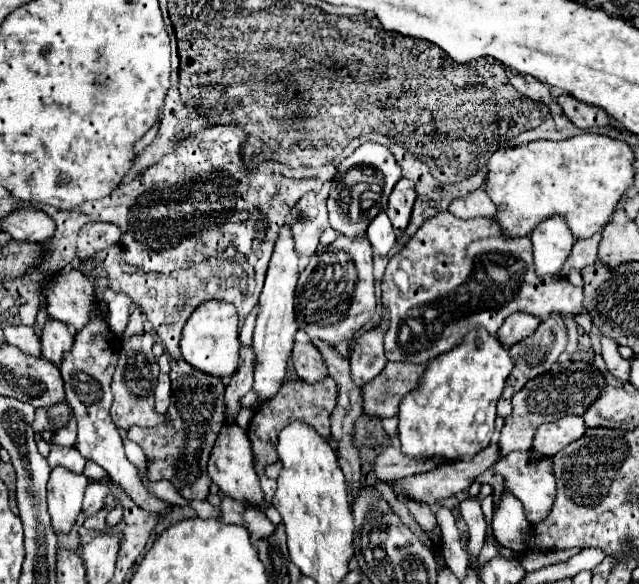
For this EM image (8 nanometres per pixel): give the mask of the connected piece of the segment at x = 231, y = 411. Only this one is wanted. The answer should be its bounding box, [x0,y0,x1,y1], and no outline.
[226,346,254,422]

